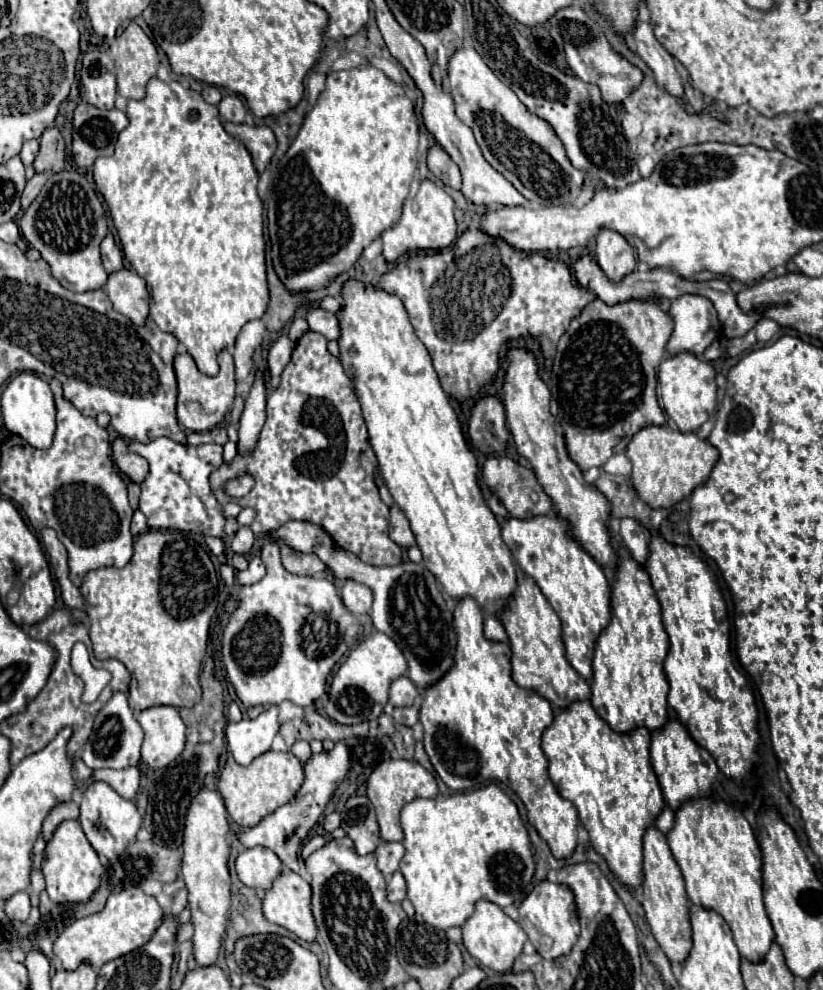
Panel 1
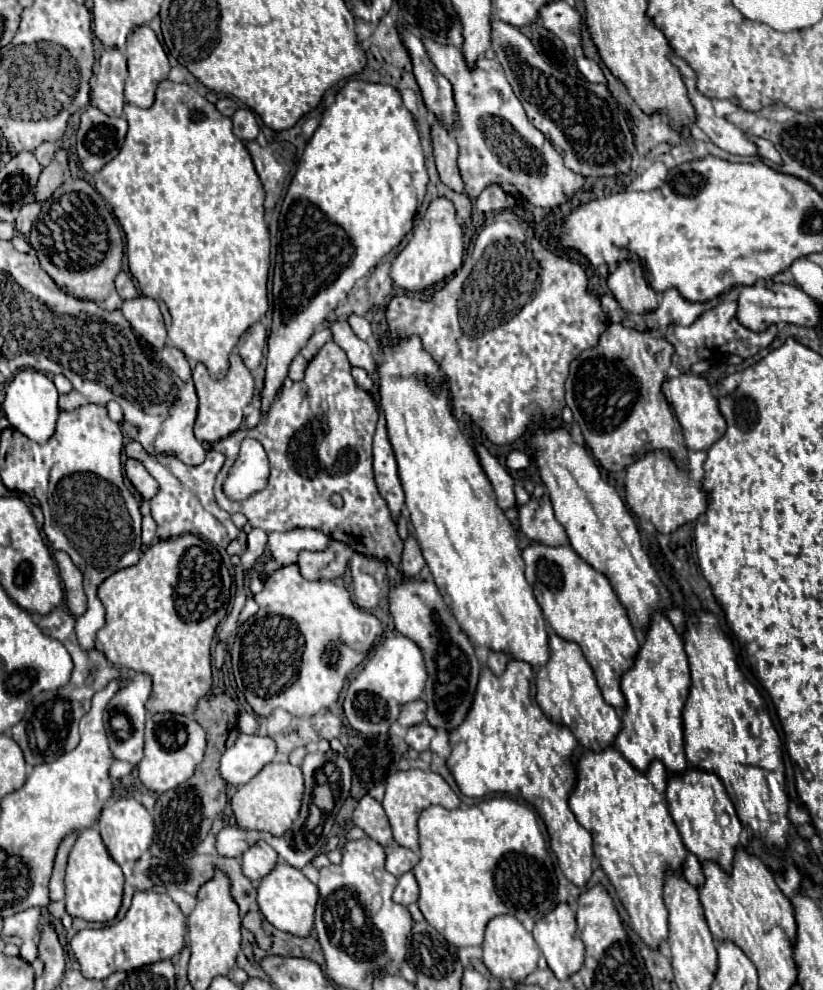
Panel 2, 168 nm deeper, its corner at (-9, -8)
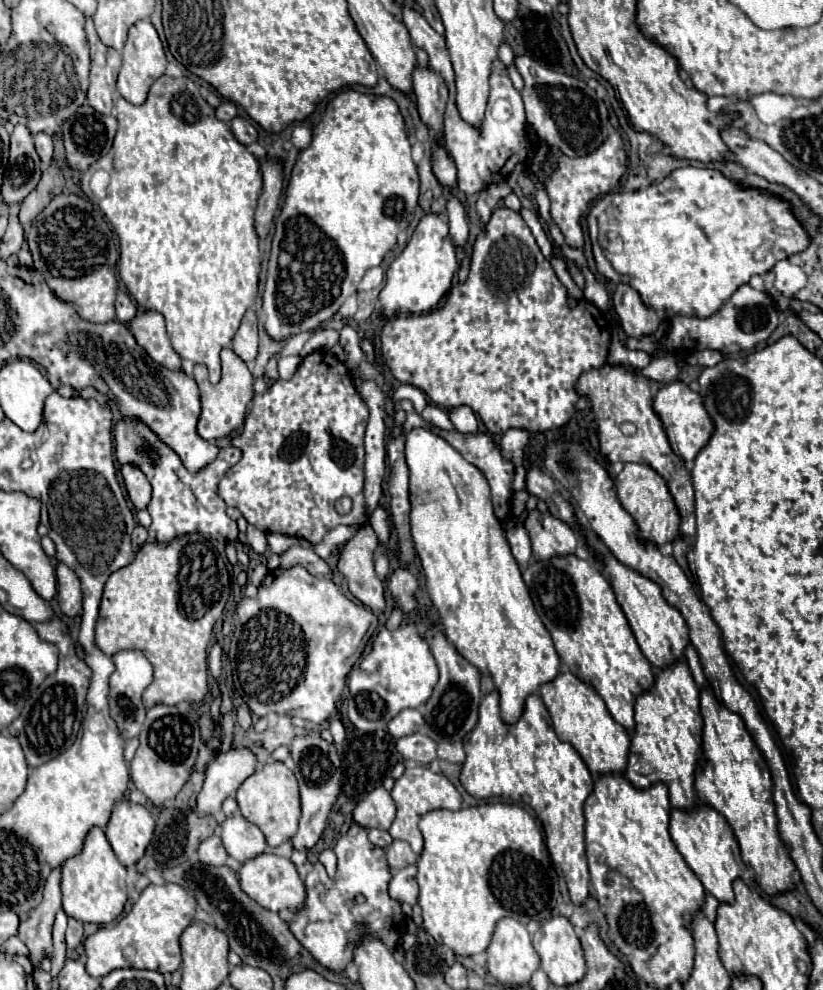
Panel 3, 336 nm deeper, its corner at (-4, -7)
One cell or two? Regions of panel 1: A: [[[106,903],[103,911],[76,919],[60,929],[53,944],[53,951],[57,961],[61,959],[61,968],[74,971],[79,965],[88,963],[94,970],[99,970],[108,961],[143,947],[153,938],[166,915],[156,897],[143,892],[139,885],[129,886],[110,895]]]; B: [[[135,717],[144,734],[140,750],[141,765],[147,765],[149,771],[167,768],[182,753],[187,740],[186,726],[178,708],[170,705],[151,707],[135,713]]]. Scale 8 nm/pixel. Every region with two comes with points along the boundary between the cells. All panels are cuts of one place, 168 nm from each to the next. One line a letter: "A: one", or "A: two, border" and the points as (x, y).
A: one
B: one

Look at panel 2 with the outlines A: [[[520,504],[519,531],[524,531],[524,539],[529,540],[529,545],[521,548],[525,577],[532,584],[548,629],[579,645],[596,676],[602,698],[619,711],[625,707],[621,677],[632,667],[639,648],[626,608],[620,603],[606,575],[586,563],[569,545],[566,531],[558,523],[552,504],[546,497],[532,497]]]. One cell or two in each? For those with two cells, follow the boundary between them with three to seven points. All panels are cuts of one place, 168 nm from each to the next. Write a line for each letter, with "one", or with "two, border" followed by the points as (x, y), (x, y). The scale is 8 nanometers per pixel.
A: two, border (529, 542), (537, 541), (551, 545), (568, 544)

